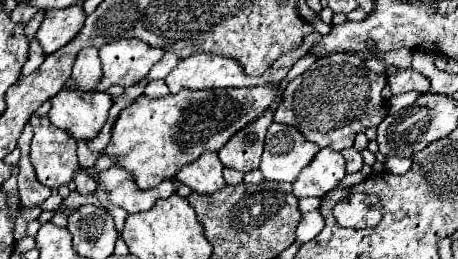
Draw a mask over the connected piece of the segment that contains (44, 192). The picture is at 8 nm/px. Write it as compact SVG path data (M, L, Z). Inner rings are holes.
M27 121L25 127L23 127L23 133L19 137L19 145L17 145L21 149L21 163L19 163L17 181L19 181L19 197L21 197L23 207L41 205L51 195L51 189L37 181L35 171L29 163L29 143L31 143L31 139L33 139L33 129L31 129L31 123Z

